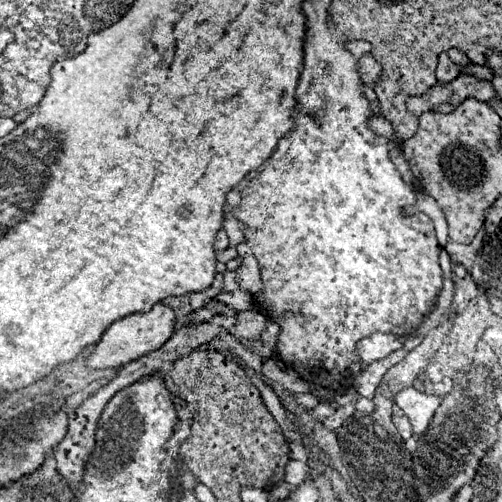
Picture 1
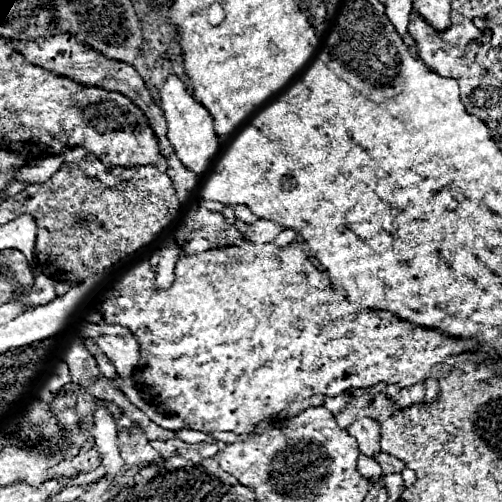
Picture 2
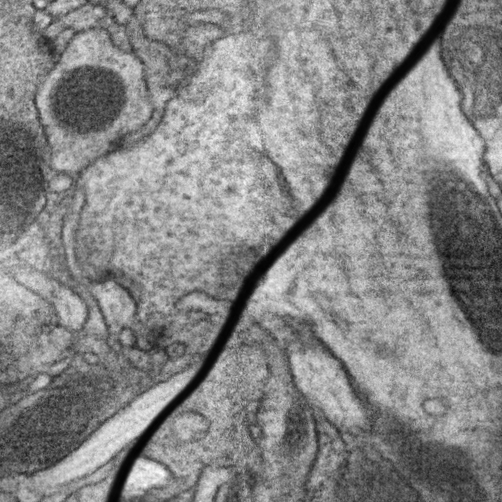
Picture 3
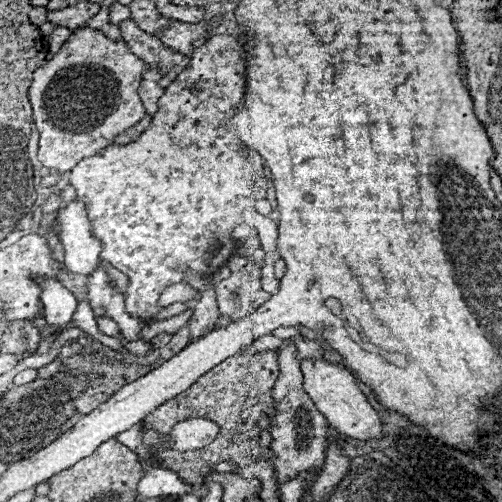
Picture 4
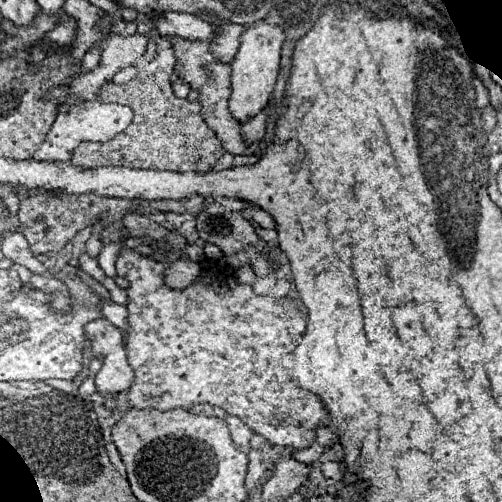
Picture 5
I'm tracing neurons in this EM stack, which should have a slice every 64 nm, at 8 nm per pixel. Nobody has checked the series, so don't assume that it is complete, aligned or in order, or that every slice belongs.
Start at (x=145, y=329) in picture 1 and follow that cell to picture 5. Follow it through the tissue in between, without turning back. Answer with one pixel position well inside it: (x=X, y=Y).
(x=255, y=68)

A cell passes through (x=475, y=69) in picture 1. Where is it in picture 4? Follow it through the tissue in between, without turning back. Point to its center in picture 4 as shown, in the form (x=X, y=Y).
(x=121, y=14)

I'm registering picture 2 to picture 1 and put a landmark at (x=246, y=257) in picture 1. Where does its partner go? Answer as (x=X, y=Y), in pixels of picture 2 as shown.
(x=231, y=237)

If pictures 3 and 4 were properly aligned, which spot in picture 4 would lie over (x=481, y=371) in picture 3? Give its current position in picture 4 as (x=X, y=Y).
(x=490, y=376)

